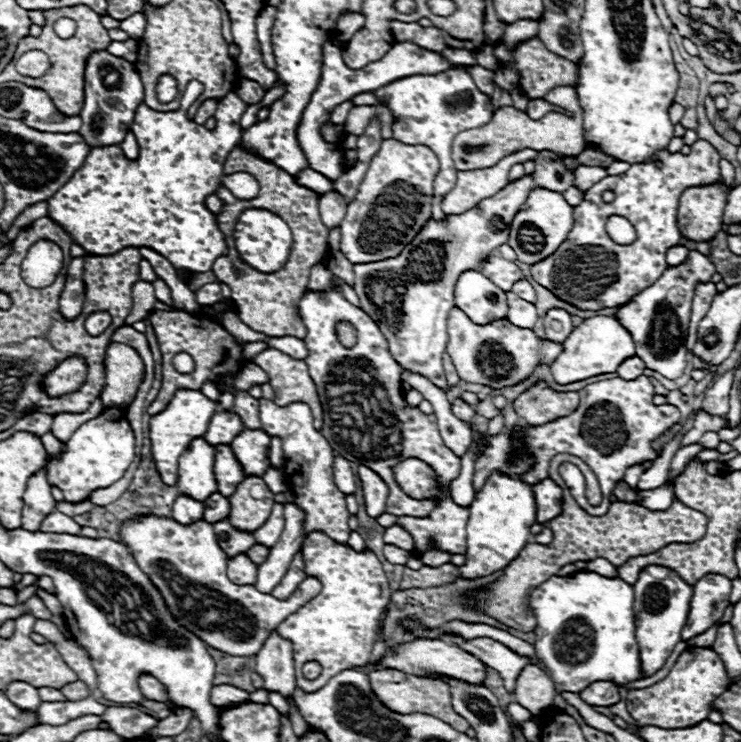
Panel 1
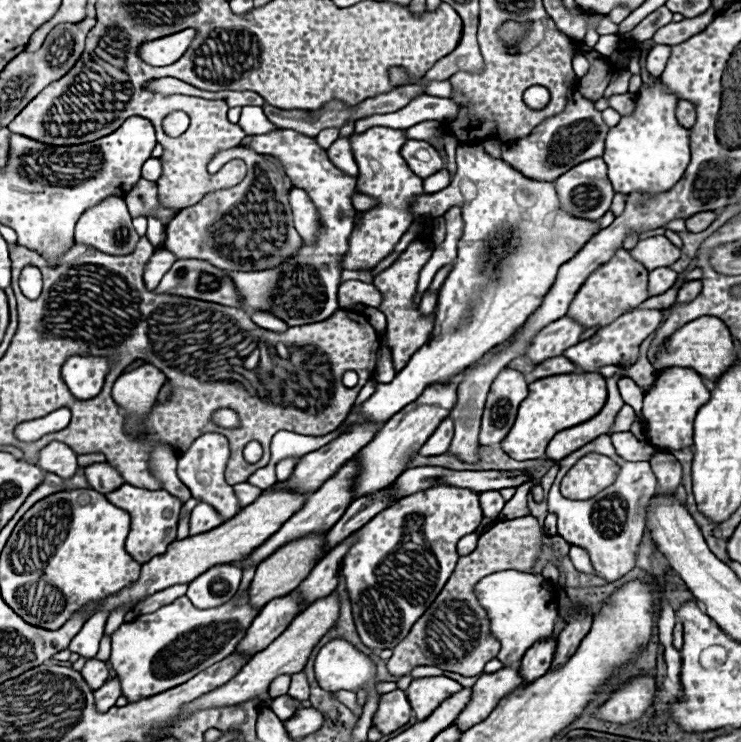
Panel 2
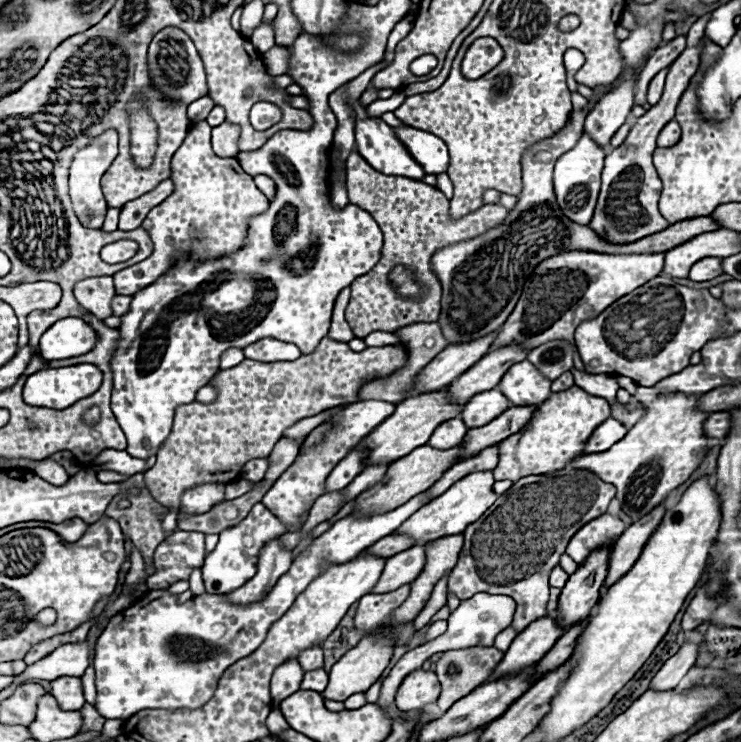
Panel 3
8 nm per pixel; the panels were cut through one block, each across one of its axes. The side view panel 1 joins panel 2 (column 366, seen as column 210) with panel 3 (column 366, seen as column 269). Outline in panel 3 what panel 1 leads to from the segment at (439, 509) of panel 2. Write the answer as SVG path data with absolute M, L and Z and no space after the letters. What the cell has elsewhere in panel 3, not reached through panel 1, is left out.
M404 584L392 592L362 596L358 600L354 628L364 636L378 632L380 624L384 624L408 596L410 596L410 584Z

